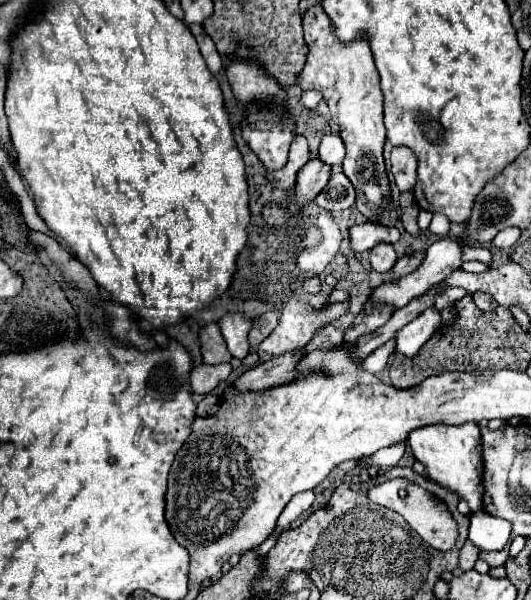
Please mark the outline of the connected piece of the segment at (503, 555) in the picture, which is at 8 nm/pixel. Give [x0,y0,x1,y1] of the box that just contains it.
[480,545,510,567]

